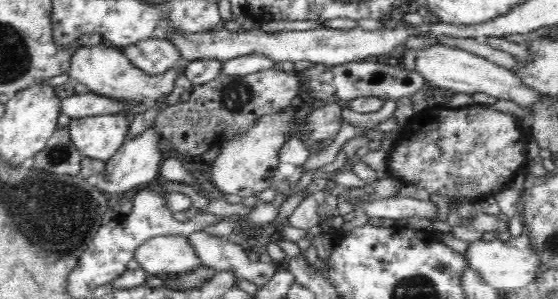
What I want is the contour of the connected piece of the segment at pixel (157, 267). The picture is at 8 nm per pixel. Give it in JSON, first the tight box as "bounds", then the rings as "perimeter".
{"bounds":[133,234,201,277],"perimeter":[[[153,234],[133,250],[133,257],[147,275],[169,277],[201,267],[196,253],[179,234]]]}

